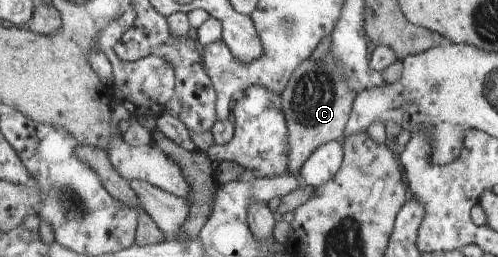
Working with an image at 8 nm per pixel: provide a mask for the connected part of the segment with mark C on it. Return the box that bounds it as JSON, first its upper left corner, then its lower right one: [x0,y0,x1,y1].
[282,48,357,174]

